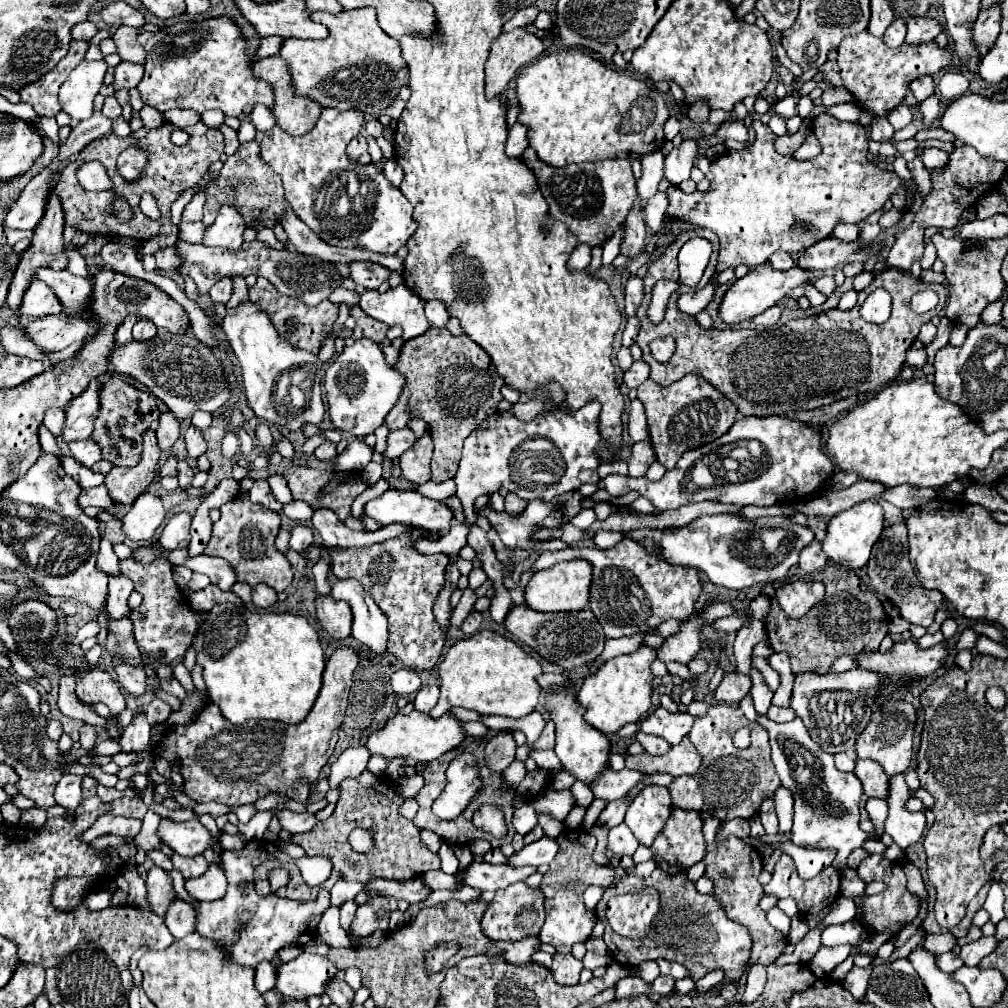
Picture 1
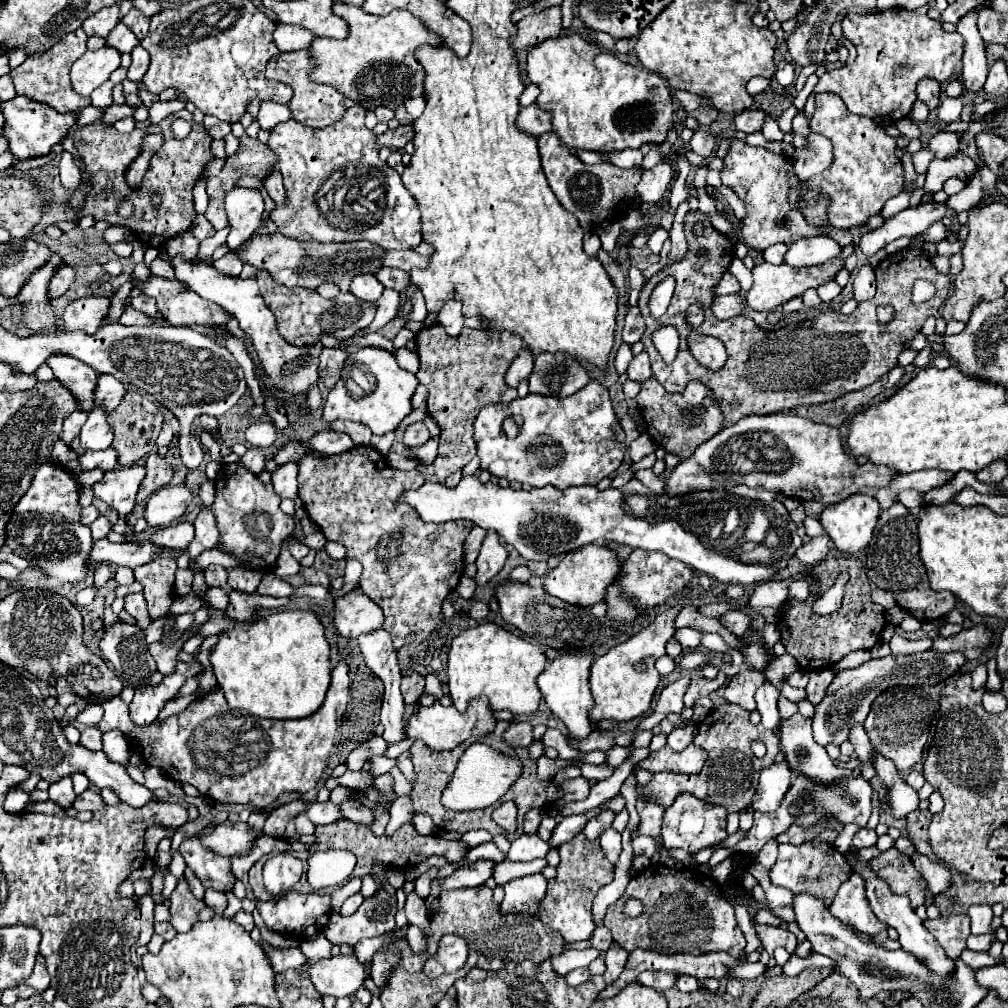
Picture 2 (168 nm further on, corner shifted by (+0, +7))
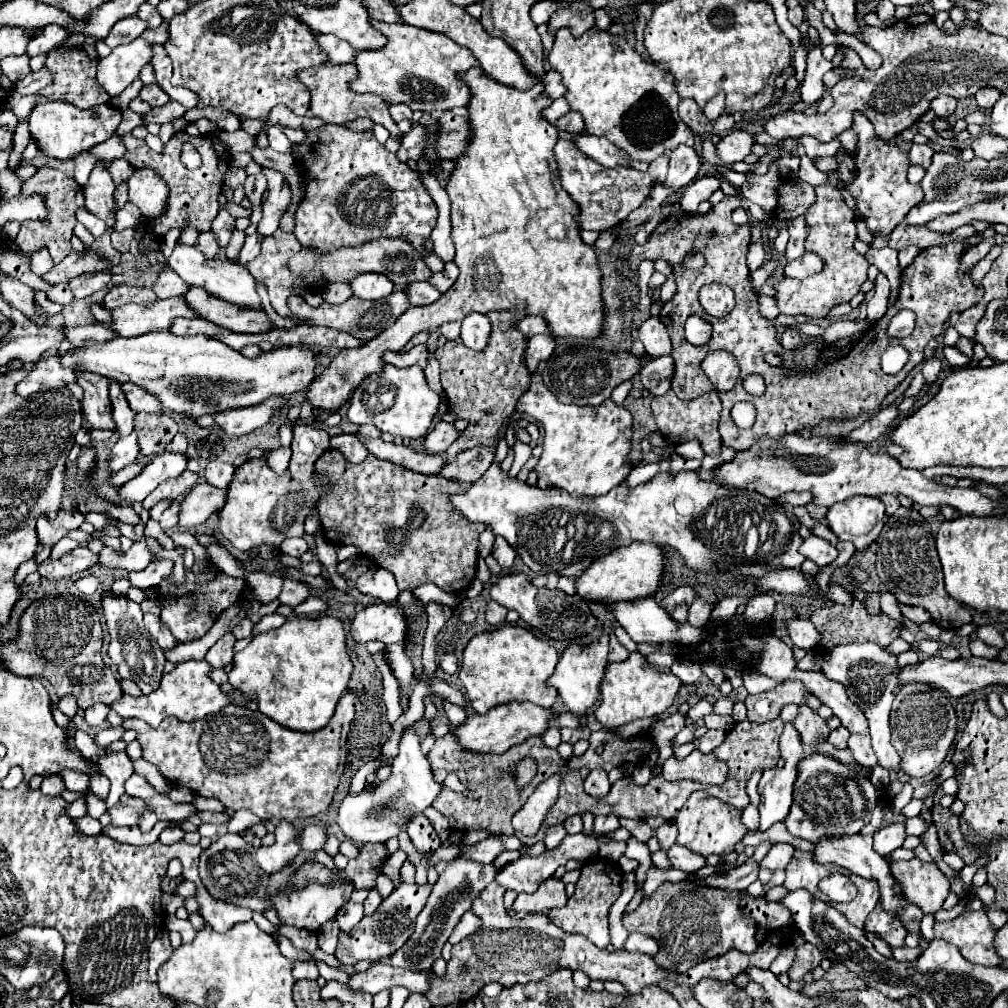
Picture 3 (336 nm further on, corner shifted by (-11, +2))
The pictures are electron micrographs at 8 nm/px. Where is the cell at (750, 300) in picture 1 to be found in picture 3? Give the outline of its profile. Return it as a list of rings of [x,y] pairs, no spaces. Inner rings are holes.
[[[839,171],[827,173],[827,183],[815,187],[815,203],[805,213],[808,227],[805,250],[823,257],[825,267],[819,275],[807,277],[803,281],[783,277],[775,285],[775,303],[783,315],[803,313],[809,317],[827,317],[833,305],[849,301],[853,295],[857,295],[863,281],[867,279],[869,263],[853,249],[853,243],[857,239],[853,209],[849,209],[837,185],[839,185]]]

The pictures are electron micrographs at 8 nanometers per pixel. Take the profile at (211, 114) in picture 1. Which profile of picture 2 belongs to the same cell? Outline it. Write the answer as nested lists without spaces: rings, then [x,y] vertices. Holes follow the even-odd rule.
[[[205,115],[203,125],[207,132],[217,140],[223,139],[228,133],[231,132],[231,124],[219,120],[215,116]]]

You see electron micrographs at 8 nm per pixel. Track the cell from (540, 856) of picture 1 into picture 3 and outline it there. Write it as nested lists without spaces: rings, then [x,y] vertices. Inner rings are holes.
[[[607,815],[607,817],[595,817],[595,823],[593,823],[593,831],[595,833],[609,833],[609,831],[615,831],[619,829],[619,817],[617,815]]]

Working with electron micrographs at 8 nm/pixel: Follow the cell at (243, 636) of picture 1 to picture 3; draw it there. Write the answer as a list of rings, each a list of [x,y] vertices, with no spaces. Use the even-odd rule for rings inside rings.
[[[295,617],[279,629],[261,633],[239,653],[229,671],[229,683],[255,699],[259,711],[293,731],[317,731],[329,723],[339,697],[347,691],[351,661],[345,651],[345,631],[335,617]]]

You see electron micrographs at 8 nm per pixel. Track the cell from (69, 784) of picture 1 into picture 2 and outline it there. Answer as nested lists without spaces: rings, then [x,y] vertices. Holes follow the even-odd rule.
[[[86,790],[84,794],[80,794],[78,798],[76,798],[76,802],[74,802],[74,808],[76,810],[90,810],[90,812],[96,812],[96,810],[102,810],[106,804],[104,804],[104,800],[102,800],[102,796],[96,792],[96,790]]]

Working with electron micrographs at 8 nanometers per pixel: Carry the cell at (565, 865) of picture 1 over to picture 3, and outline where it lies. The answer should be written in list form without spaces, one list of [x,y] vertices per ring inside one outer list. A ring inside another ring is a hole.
[[[595,859],[587,865],[583,865],[581,877],[575,883],[575,893],[567,899],[567,903],[559,909],[549,911],[549,919],[561,927],[567,933],[581,933],[585,935],[593,945],[605,949],[609,945],[609,909],[621,895],[621,883],[623,883],[623,873],[619,871],[621,867],[613,861],[607,859]]]

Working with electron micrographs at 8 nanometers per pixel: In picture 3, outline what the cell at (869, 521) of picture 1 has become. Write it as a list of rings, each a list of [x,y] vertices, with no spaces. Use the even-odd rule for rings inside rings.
[[[851,497],[827,511],[827,523],[839,541],[851,541],[857,551],[865,551],[885,525],[885,505],[877,497]]]

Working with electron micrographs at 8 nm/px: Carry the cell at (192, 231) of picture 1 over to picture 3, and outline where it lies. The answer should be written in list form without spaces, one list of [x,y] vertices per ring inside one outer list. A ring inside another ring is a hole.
[[[221,207],[219,213],[217,213],[217,217],[215,217],[215,221],[213,221],[213,227],[211,227],[211,231],[215,233],[215,237],[219,241],[219,247],[227,245],[233,227],[235,227],[235,219]]]

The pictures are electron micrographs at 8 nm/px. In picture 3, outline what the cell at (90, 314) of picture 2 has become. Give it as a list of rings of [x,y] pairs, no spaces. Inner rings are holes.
[[[183,297],[157,299],[153,305],[121,305],[111,311],[111,323],[103,325],[115,329],[119,337],[137,337],[151,331],[167,331],[177,317],[197,317]]]

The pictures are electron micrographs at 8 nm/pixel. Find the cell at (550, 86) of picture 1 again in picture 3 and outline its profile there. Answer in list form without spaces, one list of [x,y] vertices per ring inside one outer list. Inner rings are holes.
[[[559,29],[547,63],[561,75],[567,87],[565,99],[573,111],[583,115],[587,135],[605,137],[625,149],[631,159],[647,163],[665,149],[675,149],[681,143],[693,145],[695,135],[677,113],[679,95],[673,75],[645,61],[623,37],[589,29],[575,39],[569,29]]]

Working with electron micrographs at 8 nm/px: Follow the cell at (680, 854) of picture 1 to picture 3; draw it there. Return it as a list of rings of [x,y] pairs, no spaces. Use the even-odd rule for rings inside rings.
[[[705,791],[691,793],[691,797],[685,801],[683,809],[679,811],[679,815],[675,817],[673,823],[679,829],[677,843],[691,849],[693,853],[703,853],[703,857],[707,857],[711,853],[713,855],[731,853],[735,849],[737,841],[741,841],[743,835],[747,833],[747,827],[741,823],[741,811],[735,809],[733,805],[725,805],[723,801],[707,795]]]

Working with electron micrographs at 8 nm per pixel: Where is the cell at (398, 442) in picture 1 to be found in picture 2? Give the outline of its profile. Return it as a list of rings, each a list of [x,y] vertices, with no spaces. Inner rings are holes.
[[[416,422],[416,424],[408,426],[404,432],[404,444],[406,446],[420,446],[420,444],[426,444],[428,440],[430,440],[430,432],[424,426],[424,422]]]

